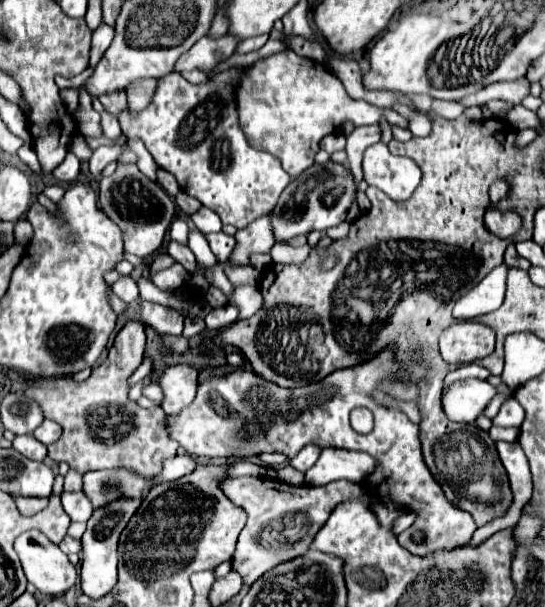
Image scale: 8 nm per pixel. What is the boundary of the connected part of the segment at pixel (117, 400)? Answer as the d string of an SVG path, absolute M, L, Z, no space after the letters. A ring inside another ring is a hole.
M128 321L116 335L114 345L108 351L104 363L100 363L84 383L74 383L70 377L62 379L38 379L34 387L24 395L34 399L46 419L62 425L62 437L48 447L48 457L54 461L66 461L78 473L96 469L128 469L138 475L158 479L162 473L162 461L174 457L178 443L166 437L162 429L162 409L142 409L136 403L128 403L128 377L138 369L144 353L146 333L140 321Z

